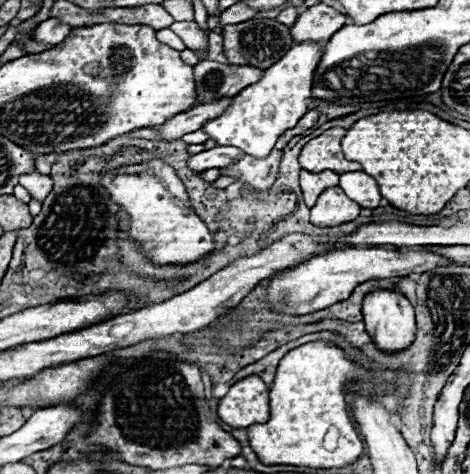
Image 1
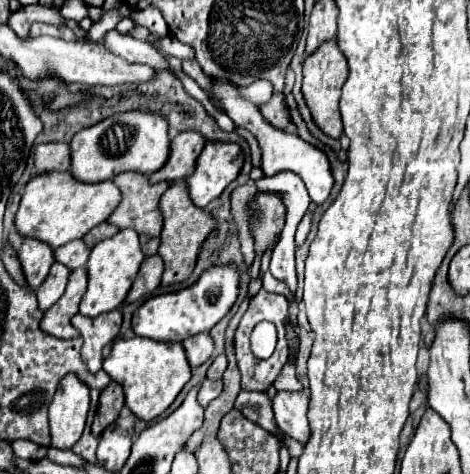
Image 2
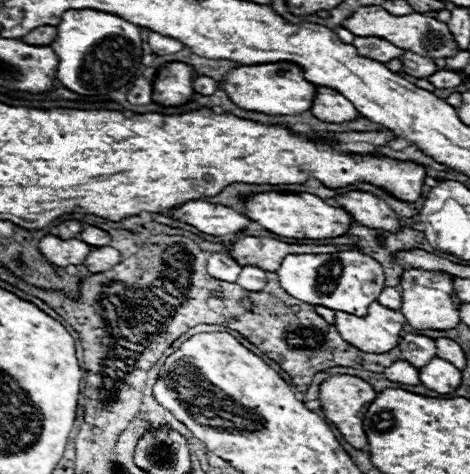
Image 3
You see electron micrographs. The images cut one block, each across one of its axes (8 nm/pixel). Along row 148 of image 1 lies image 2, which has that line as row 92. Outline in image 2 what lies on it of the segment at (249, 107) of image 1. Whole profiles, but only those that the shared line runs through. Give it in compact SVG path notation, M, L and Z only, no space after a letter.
M256 80L250 86L238 88L238 90L240 90L240 94L244 94L244 98L248 98L256 106L262 106L272 96L272 84L268 80Z

